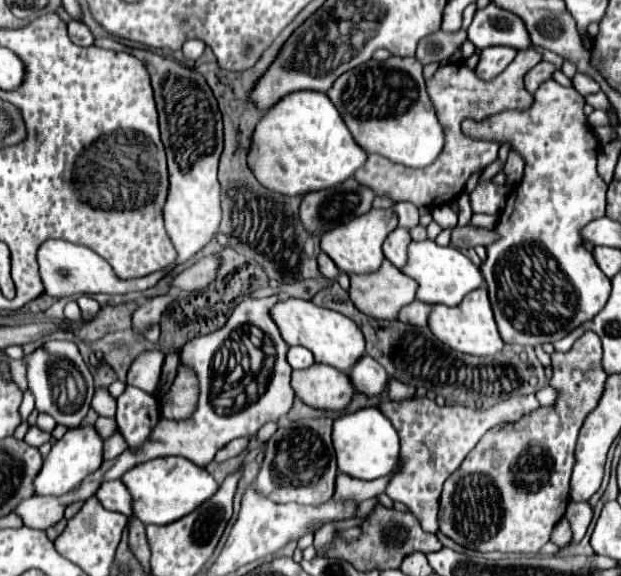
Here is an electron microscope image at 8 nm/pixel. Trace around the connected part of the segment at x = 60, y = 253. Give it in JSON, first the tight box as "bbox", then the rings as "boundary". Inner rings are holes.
{"bbox":[38,240,168,298],"boundary":[[[46,240],[44,246],[40,246],[38,250],[38,266],[40,266],[40,278],[44,284],[44,292],[54,298],[72,296],[72,294],[98,294],[98,292],[128,294],[128,292],[152,288],[156,286],[160,278],[168,274],[168,270],[162,270],[146,278],[138,278],[138,280],[132,278],[128,282],[120,282],[120,278],[114,276],[114,270],[110,268],[110,264],[106,264],[106,260],[102,260],[94,250],[78,246],[78,244],[70,244],[66,240]],[[60,270],[66,270],[68,276],[60,276]]]}

